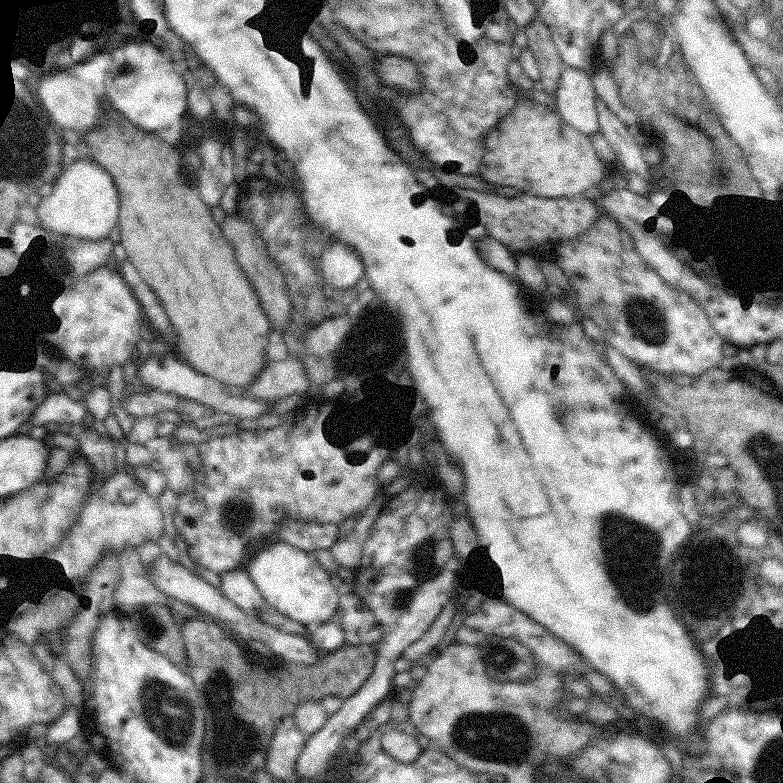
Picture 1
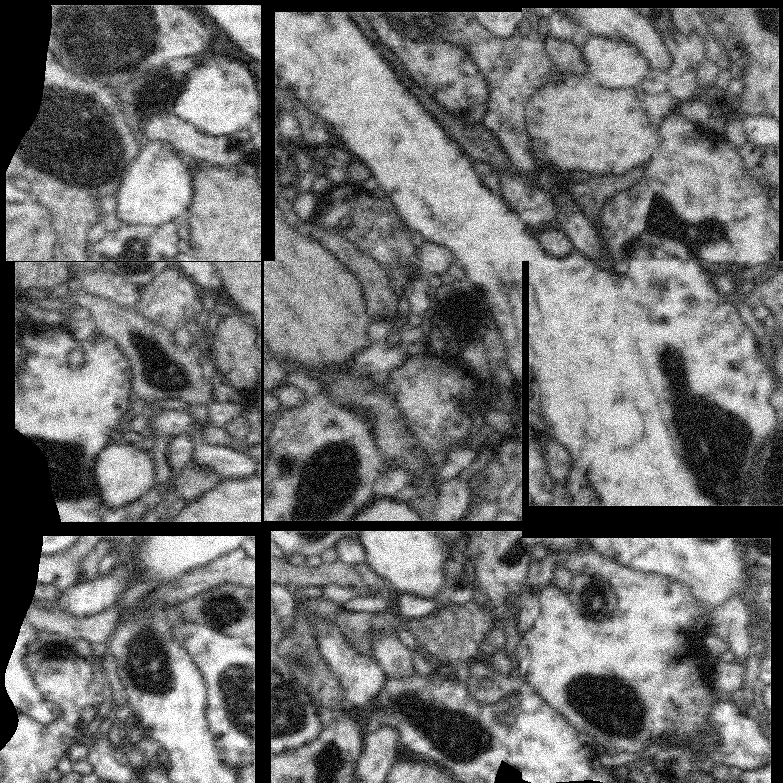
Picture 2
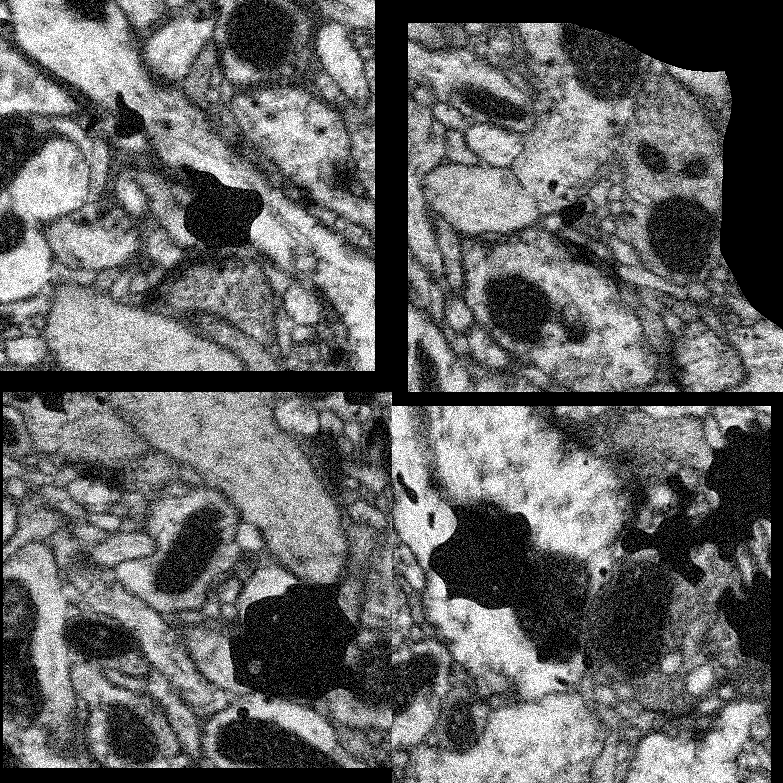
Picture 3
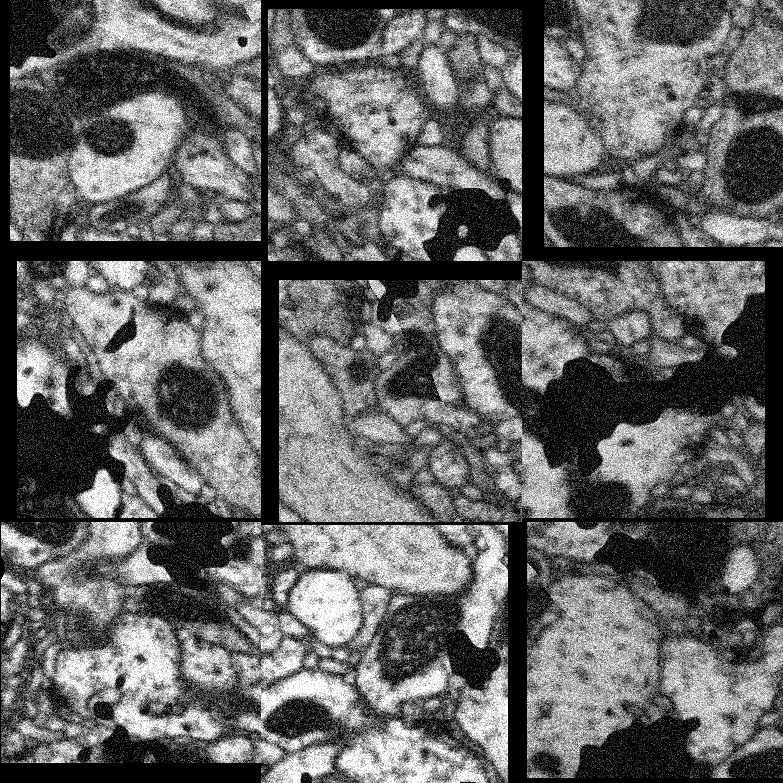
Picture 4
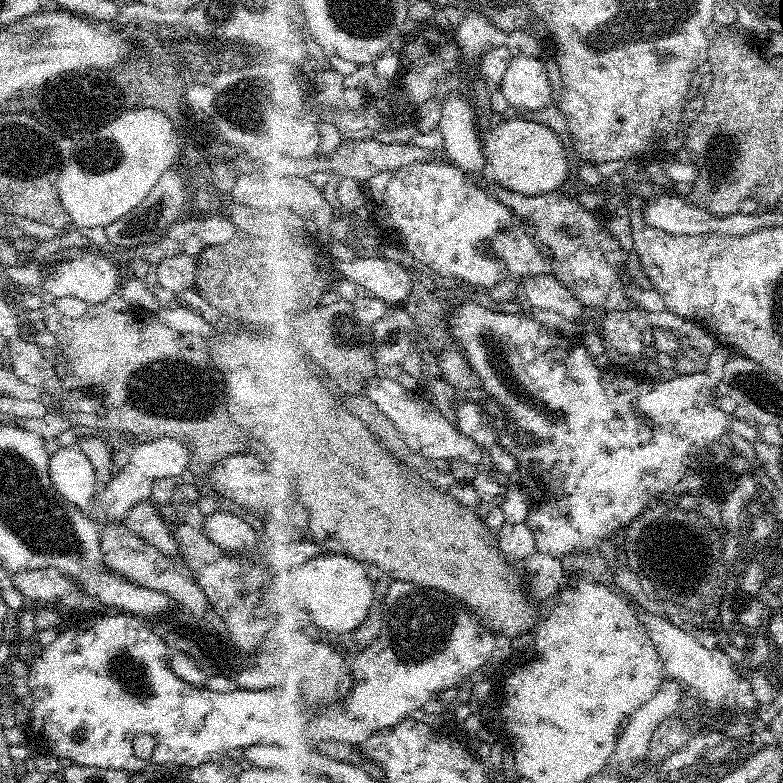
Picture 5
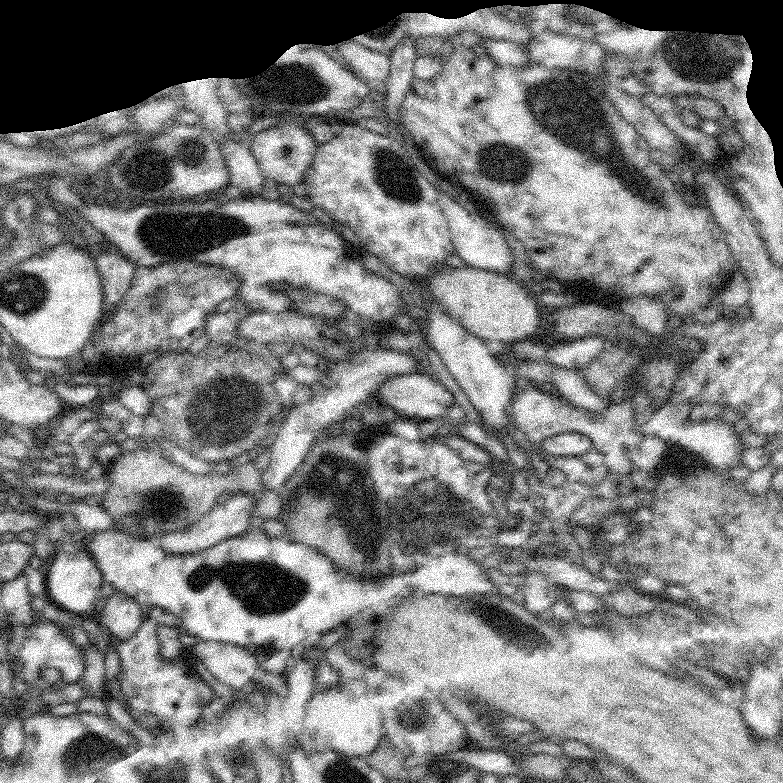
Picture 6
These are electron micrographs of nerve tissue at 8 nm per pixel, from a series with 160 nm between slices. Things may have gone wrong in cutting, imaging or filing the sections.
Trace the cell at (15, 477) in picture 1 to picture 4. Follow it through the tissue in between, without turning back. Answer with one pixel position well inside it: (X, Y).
(98, 492)

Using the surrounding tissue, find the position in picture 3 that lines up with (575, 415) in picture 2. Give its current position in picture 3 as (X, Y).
(422, 540)

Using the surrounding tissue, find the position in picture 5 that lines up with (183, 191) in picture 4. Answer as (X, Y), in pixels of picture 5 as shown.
(173, 215)

